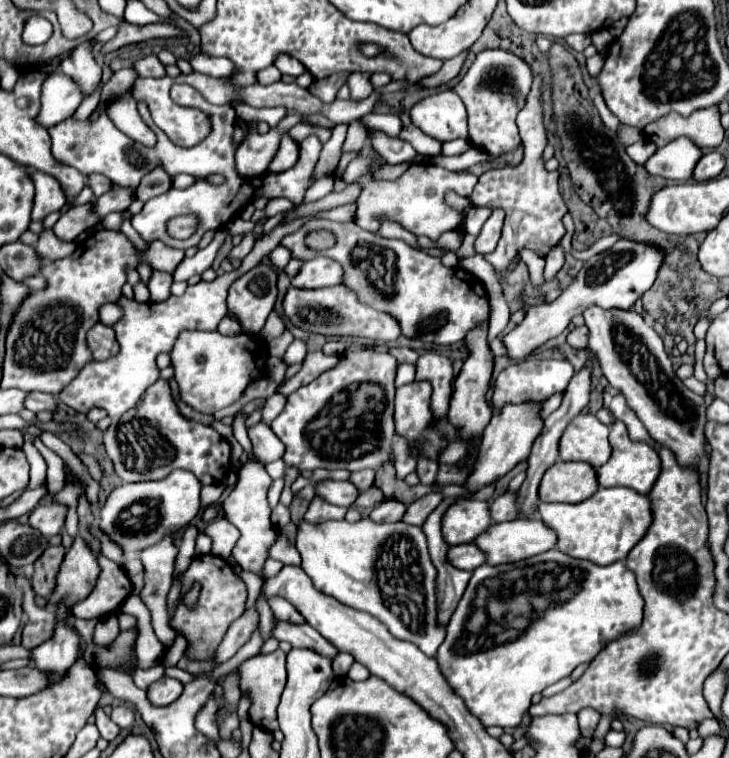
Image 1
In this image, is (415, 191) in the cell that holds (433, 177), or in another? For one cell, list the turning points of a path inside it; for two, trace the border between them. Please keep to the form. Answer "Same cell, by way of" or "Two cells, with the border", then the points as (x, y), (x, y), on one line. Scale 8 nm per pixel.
Same cell, by way of (423, 185)

